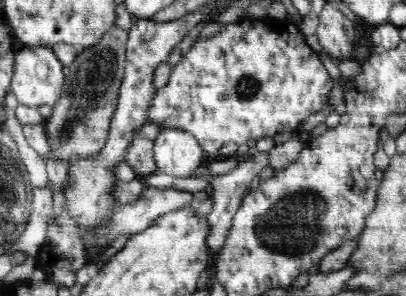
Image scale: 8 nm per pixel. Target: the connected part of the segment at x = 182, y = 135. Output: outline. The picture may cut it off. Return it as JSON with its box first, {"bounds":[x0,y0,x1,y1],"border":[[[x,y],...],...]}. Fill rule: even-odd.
{"bounds":[153,128,207,177],"border":[[[163,128],[153,144],[157,171],[189,177],[207,158],[199,141],[181,129]]]}

